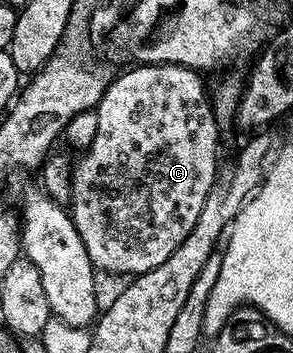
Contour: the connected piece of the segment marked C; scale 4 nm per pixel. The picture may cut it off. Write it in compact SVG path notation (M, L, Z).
M145 65L135 66L137 69L128 69L124 74L113 76L108 84L108 90L102 95L99 105L94 112L98 115L98 132L94 134L94 143L83 150L84 157L75 162L72 171L72 200L70 202L70 216L78 235L82 237L82 243L86 247L86 255L90 257L93 269L104 273L128 273L127 275L139 275L158 267L158 263L166 263L170 255L178 249L178 243L190 235L191 228L198 221L198 214L202 211L202 203L206 203L206 195L212 189L218 176L216 169L216 148L220 145L222 134L216 125L214 111L210 100L209 90L204 89L204 81L199 72L187 69L181 65Z

